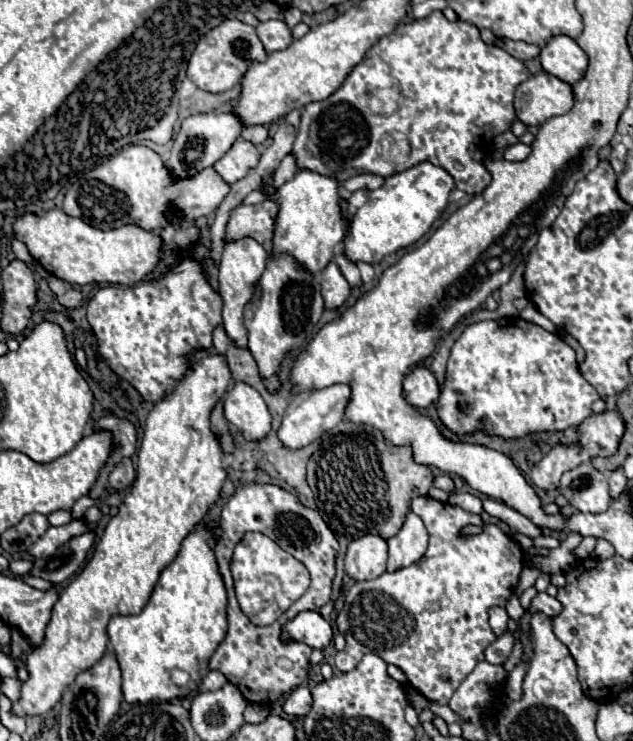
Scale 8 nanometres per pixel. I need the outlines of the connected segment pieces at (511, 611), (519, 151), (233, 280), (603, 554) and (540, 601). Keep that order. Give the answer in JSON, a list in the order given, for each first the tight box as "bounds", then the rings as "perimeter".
[{"bounds":[506,593,524,619],"perimeter":[[[516,593],[508,599],[508,603],[506,603],[506,611],[508,611],[508,615],[510,615],[512,619],[520,619],[520,617],[524,615],[524,609],[522,609],[522,605],[520,605]]]},{"bounds":[504,143,530,161],"perimeter":[[[516,143],[516,145],[510,145],[506,151],[504,151],[504,159],[506,161],[524,161],[530,153],[530,145],[522,145],[522,143]]]},{"bounds":[218,237,268,347],"perimeter":[[[244,237],[240,241],[228,243],[224,247],[222,261],[220,261],[220,277],[218,277],[220,289],[218,289],[218,293],[224,299],[224,309],[222,309],[224,329],[226,329],[226,335],[234,341],[236,347],[246,347],[244,307],[254,295],[254,287],[258,287],[258,279],[262,277],[262,271],[266,269],[266,259],[268,259],[266,249],[260,243],[256,243],[254,239],[250,239],[250,237]]]},{"bounds":[594,539,614,561],"perimeter":[[[600,539],[600,541],[596,543],[596,549],[594,549],[594,557],[596,557],[596,559],[600,559],[600,561],[604,561],[604,559],[610,559],[612,555],[614,555],[614,547],[612,547],[608,541]]]},{"bounds":[528,593,562,617],"perimeter":[[[538,593],[538,595],[532,599],[528,611],[530,611],[530,613],[540,613],[540,611],[542,611],[544,615],[554,617],[554,615],[558,615],[558,613],[562,611],[562,605],[558,603],[556,597],[550,597],[548,593]]]}]

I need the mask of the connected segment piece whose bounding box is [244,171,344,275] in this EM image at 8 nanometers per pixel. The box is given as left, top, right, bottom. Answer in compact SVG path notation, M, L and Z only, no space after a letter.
M298 171L292 181L284 183L276 193L264 193L262 189L252 191L246 201L264 201L274 199L278 203L274 239L272 239L272 255L294 255L306 271L312 275L320 273L334 257L336 247L344 239L344 221L338 205L338 181L332 177L324 177L312 171Z

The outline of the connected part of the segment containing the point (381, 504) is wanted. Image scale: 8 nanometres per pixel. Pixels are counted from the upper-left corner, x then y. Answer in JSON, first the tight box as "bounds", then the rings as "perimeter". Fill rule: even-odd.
{"bounds":[308,431,434,577],"perimeter":[[[366,431],[326,435],[308,459],[308,475],[316,479],[318,511],[340,543],[336,559],[338,577],[348,543],[368,533],[380,535],[382,539],[394,537],[404,523],[412,497],[428,495],[434,479],[430,467],[412,463],[410,447],[394,447]]]}

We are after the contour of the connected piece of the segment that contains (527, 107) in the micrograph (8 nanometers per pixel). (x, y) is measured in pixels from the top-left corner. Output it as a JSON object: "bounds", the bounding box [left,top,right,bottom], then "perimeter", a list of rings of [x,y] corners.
{"bounds":[514,73,572,127],"perimeter":[[[548,73],[532,75],[518,85],[514,107],[524,125],[536,127],[572,109],[572,87]]]}

